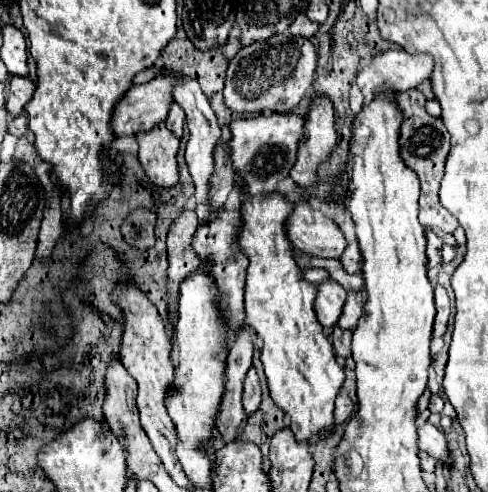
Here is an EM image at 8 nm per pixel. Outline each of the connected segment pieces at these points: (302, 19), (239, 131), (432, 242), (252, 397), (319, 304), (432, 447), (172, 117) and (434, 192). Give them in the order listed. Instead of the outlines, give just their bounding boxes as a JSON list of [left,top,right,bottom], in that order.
[[289,15,319,39],[231,113,305,193],[425,229,441,265],[243,367,261,415],[315,277,345,327],[417,421,449,465],[165,101,185,137],[395,91,459,233]]

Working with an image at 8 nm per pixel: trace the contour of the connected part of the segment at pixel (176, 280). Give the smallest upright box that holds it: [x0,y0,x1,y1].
[167,211,199,307]

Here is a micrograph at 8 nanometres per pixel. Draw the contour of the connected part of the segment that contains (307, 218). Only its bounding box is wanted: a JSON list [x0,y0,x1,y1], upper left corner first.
[285,201,347,259]

